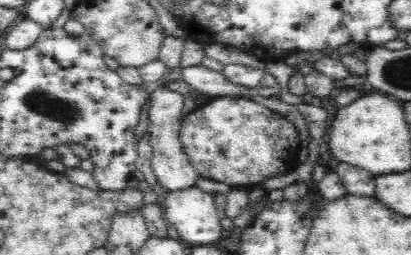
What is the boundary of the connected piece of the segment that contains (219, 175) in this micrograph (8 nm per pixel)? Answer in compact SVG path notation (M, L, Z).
M217 96L197 106L190 117L182 121L180 142L200 177L226 183L231 188L258 186L263 179L285 175L293 172L298 166L295 128L281 114L245 98Z

